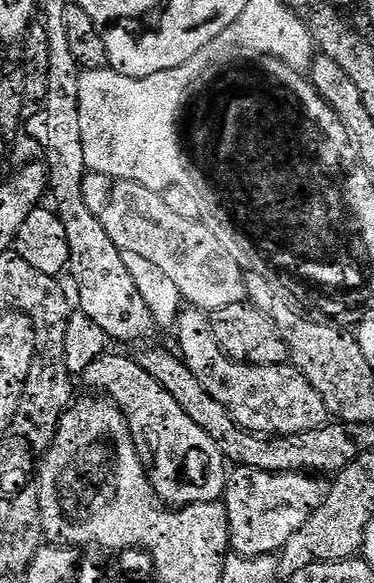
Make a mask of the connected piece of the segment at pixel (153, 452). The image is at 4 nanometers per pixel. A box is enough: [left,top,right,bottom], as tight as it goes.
[83,355,227,507]

